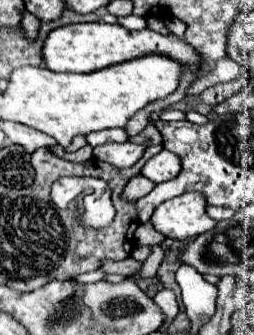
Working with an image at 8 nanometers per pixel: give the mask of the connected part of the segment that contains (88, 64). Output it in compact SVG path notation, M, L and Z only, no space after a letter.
M103 21L59 27L49 33L43 47L43 59L47 67L51 71L69 71L69 73L93 73L109 65L117 65L117 63L131 61L145 55L165 55L169 59L175 59L185 71L191 71L191 73L197 73L201 69L199 65L205 61L191 45L183 43L183 39L175 37L173 33L159 35L149 29L127 31L121 25L107 25Z

